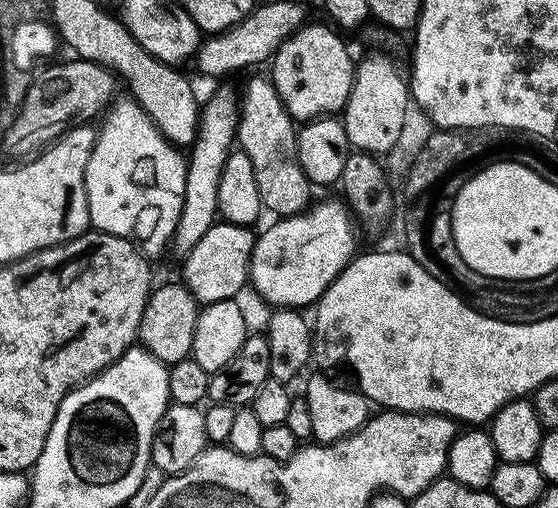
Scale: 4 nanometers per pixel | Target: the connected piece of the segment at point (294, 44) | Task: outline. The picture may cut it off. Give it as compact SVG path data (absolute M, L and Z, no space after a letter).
M308 23L288 37L274 52L269 78L296 122L310 122L342 113L355 81L355 64L334 27Z

